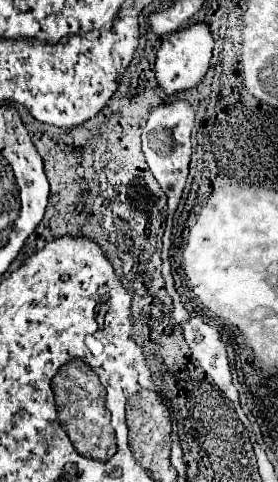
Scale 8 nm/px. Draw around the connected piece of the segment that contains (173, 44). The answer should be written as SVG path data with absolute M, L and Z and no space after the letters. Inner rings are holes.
M192 23L176 33L170 33L160 49L158 49L158 59L156 59L156 79L158 85L168 93L174 95L178 91L184 91L188 87L194 87L200 83L200 79L204 77L204 73L210 67L210 57L212 57L212 47L214 47L214 39L210 33L210 25L208 23Z

